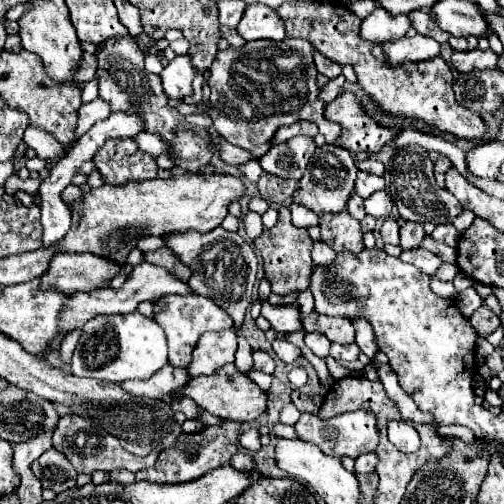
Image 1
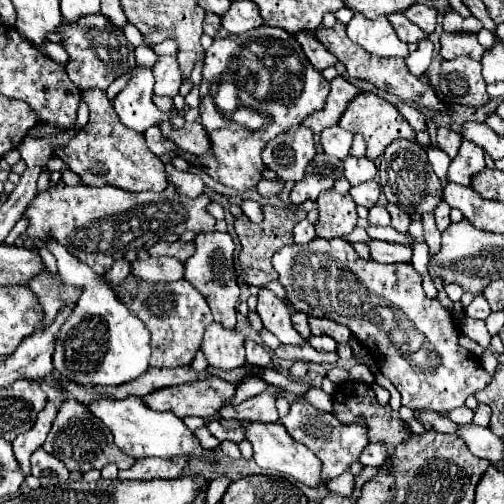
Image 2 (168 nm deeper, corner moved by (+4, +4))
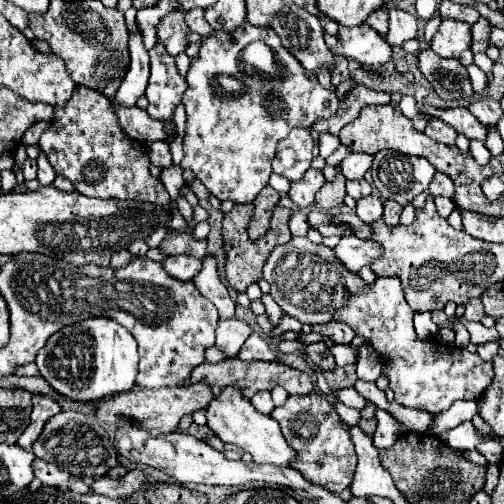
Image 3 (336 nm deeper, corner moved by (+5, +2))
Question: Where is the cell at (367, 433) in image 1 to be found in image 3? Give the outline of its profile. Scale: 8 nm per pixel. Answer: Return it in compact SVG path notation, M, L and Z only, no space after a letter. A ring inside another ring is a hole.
M312 392L306 396L288 396L288 400L282 406L274 408L270 416L280 424L286 442L296 452L296 458L290 462L292 468L302 472L310 482L326 486L334 494L340 494L350 486L358 462L354 444L348 434L348 426L340 422L340 416L328 402L326 394Z

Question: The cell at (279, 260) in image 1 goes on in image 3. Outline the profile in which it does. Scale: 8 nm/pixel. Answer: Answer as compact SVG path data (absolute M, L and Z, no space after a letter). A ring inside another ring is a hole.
M236 204L232 208L232 212L228 212L224 216L224 228L222 228L222 240L224 240L224 254L226 254L226 280L228 284L236 290L236 292L244 292L248 284L256 282L262 276L262 266L268 260L270 252L280 246L286 244L292 234L288 230L288 218L290 218L290 210L284 206L278 206L272 214L272 222L270 222L270 230L264 238L260 238L258 242L250 242L248 240L248 222L252 218L252 204Z

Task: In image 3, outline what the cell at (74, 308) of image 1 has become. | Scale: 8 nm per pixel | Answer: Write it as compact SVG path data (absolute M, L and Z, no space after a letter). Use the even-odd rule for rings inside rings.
M168 256L168 258L162 262L162 266L164 266L164 270L166 270L172 278L192 280L194 274L200 272L202 260L196 258L196 256Z

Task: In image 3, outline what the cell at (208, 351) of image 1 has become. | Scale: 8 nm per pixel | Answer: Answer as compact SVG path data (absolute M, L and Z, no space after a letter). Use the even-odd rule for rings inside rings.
M220 318L218 330L216 330L216 346L228 358L236 358L250 334L252 334L252 328L248 322L238 318Z

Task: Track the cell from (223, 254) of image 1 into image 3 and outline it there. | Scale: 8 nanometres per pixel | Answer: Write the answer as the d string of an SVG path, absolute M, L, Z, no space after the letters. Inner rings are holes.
M212 256L204 258L202 270L196 274L196 278L192 282L196 284L198 292L218 308L218 314L222 318L234 316L234 302L228 296L226 286L220 282L220 276L218 276L218 270L216 270L216 260Z

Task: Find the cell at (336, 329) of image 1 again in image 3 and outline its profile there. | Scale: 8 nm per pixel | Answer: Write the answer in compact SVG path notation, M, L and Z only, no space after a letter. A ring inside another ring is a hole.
M328 322L328 324L318 324L312 326L312 332L324 334L328 340L332 340L334 344L350 344L350 340L356 336L356 332L344 324L344 322Z

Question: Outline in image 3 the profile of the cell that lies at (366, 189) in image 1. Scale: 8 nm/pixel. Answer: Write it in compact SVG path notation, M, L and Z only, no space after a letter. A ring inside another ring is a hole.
M350 152L344 160L342 160L342 174L348 178L348 180L360 180L364 178L364 174L370 170L372 166L372 156L370 154L356 154L356 152Z

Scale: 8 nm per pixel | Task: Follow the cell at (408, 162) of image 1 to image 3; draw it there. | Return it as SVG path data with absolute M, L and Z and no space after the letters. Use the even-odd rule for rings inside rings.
M380 150L374 154L370 168L376 190L384 200L394 200L402 206L416 194L426 192L432 182L434 168L428 160L406 156L396 150Z

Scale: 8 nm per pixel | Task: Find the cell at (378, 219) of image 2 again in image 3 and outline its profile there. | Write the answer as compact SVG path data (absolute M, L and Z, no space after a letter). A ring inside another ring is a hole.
M376 194L356 200L356 214L362 222L374 222L382 218L382 200Z

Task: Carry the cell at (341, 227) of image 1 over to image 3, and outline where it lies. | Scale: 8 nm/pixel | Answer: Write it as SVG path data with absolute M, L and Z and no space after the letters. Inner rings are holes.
M342 172L336 174L334 182L324 182L324 186L316 192L316 204L318 204L322 210L326 210L326 212L332 212L332 210L340 208L340 206L344 204L342 198L346 196L344 182L346 182L346 178L344 178Z

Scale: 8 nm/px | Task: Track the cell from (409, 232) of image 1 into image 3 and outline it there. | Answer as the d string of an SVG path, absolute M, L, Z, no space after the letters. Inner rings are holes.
M388 200L388 202L384 202L384 216L382 218L388 226L396 226L400 220L400 212L402 212L402 206L398 202Z

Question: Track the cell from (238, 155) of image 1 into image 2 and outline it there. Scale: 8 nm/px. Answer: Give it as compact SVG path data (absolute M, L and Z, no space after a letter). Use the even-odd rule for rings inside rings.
M169 120L161 122L161 130L163 134L173 140L179 148L193 152L193 154L205 154L211 150L211 140L207 130L203 128L203 124L193 122L193 124L185 124L181 130L171 130Z

